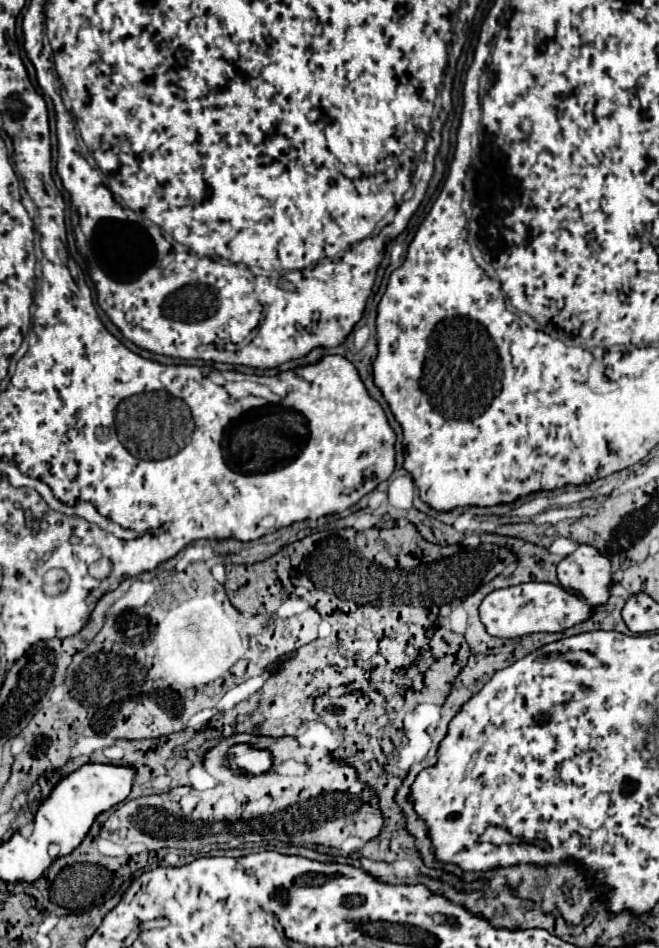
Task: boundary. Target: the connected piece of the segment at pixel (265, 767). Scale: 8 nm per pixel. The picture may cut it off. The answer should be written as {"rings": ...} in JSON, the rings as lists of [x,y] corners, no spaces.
{"rings":[[[235,744],[229,748],[225,766],[231,768],[235,774],[247,772],[247,774],[259,776],[273,770],[273,756],[271,756],[271,750],[267,748],[257,748],[251,744]]]}

